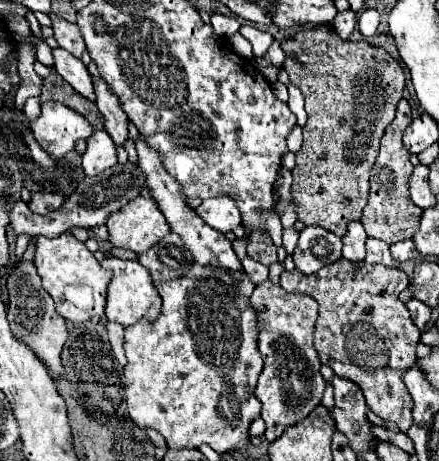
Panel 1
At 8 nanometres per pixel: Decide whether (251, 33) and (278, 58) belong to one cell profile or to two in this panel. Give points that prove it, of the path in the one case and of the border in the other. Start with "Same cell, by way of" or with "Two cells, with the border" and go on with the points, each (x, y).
Two cells, with the border (254, 58), (262, 58), (267, 53), (268, 49), (270, 48), (274, 40)

